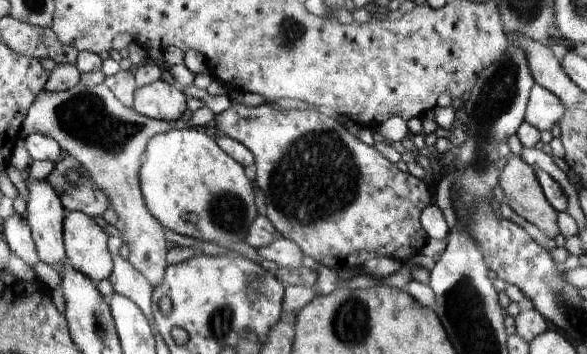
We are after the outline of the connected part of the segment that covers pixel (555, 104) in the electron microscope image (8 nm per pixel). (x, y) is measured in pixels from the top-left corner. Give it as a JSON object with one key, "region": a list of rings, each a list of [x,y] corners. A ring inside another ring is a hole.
{"region":[[[535,83],[528,96],[525,121],[540,132],[550,131],[552,126],[559,124],[563,115],[564,106],[561,100],[549,92],[549,89]]]}

